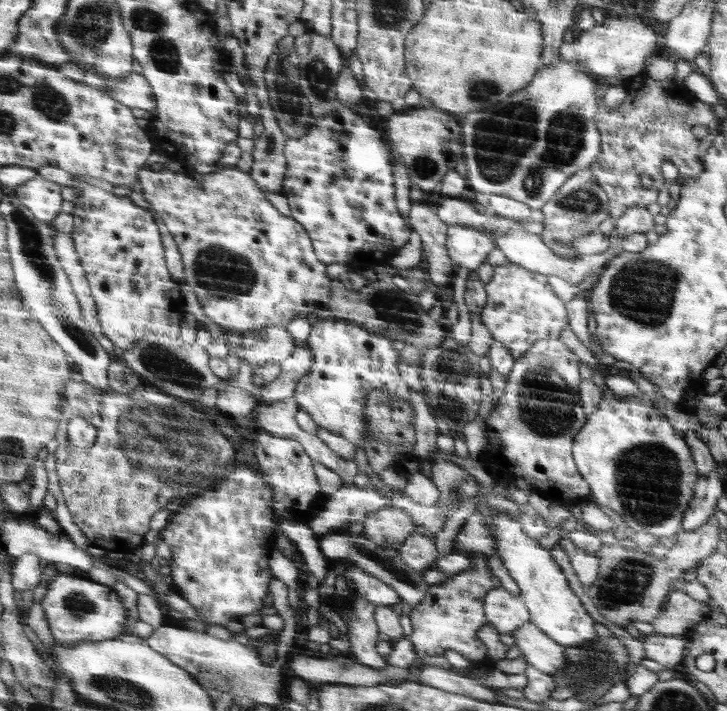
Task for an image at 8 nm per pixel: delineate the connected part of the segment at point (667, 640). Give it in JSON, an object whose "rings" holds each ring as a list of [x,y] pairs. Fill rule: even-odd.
{"rings":[[[655,634],[646,636],[643,641],[646,658],[672,669],[682,663],[687,650],[688,637],[683,635]]]}

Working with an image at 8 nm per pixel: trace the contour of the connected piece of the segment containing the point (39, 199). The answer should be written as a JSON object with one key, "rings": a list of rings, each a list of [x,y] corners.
{"rings":[[[40,174],[34,180],[16,188],[16,194],[42,222],[52,223],[62,214],[62,184]]]}

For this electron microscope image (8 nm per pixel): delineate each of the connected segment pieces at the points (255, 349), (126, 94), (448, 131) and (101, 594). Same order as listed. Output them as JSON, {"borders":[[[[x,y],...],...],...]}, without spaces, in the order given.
{"borders":[[[[278,324],[261,329],[256,342],[249,347],[238,345],[237,354],[244,358],[251,368],[264,366],[269,362],[280,362],[288,360],[294,352],[295,342],[285,326]]],[[[130,74],[128,78],[124,78],[120,84],[108,84],[110,92],[116,94],[116,98],[120,98],[120,102],[124,102],[124,106],[132,106],[132,108],[141,108],[152,112],[156,102],[152,98],[152,90],[147,79],[142,80],[142,74]]],[[[418,108],[414,112],[394,112],[384,127],[385,133],[398,151],[411,184],[416,184],[427,196],[436,194],[442,177],[463,159],[463,136],[458,118],[437,108]]],[[[60,573],[48,587],[42,600],[51,629],[58,642],[79,645],[79,642],[102,642],[122,637],[125,632],[126,608],[116,592],[96,579],[75,573]]]]}

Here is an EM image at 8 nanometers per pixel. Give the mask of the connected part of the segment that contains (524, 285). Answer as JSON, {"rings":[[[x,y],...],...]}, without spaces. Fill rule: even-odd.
{"rings":[[[510,261],[495,266],[493,271],[492,279],[485,284],[487,301],[480,318],[493,340],[505,344],[515,359],[526,354],[536,341],[556,337],[568,326],[565,303],[554,293],[547,276],[530,272]]]}

